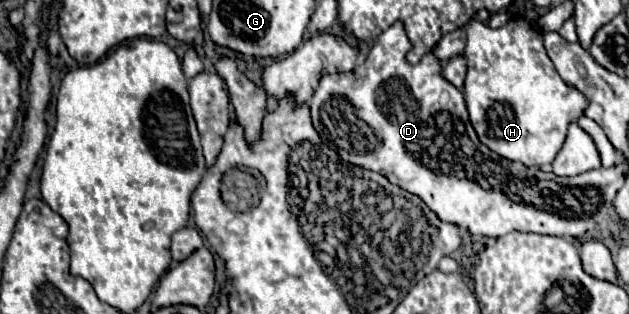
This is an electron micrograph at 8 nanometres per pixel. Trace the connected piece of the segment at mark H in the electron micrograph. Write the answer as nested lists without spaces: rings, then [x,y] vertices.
[[[474,18],[464,26],[468,42],[463,95],[482,144],[508,160],[542,166],[556,158],[568,124],[578,122],[588,108],[588,98],[560,78],[544,50],[542,30],[532,22],[528,28],[524,24],[520,18],[512,18],[506,26],[492,30]]]

